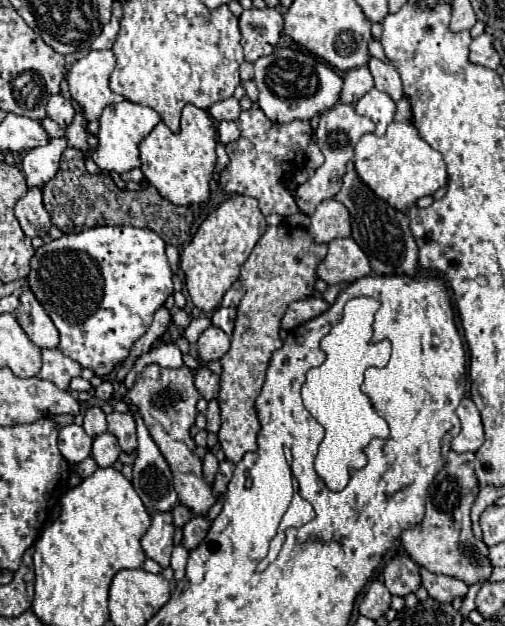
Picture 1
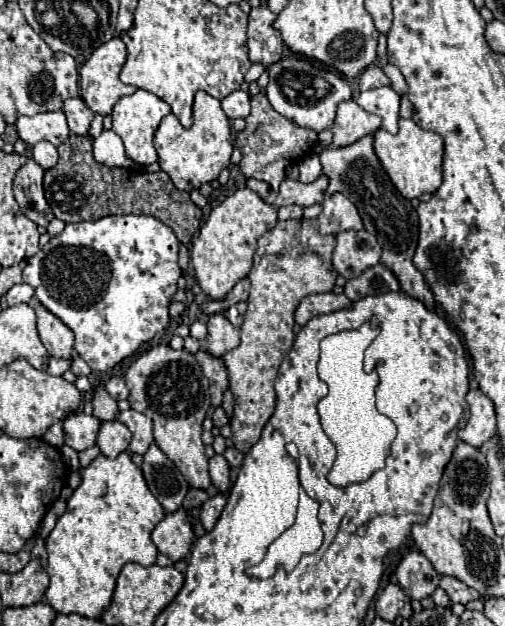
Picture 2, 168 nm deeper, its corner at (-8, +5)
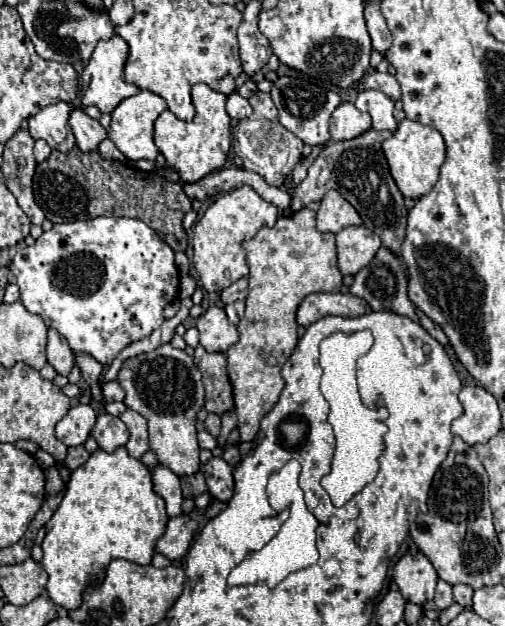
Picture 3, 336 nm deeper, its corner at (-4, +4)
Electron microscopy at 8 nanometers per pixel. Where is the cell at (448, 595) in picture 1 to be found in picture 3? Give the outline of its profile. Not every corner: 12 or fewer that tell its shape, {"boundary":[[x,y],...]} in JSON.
{"boundary":[[468,584],[454,586],[454,600],[464,608],[472,606],[474,590]]}

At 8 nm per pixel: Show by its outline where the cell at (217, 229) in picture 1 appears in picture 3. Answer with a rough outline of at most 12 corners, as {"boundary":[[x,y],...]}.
{"boundary":[[252,186],[220,196],[194,226],[200,286],[248,276],[244,244],[276,224]]}

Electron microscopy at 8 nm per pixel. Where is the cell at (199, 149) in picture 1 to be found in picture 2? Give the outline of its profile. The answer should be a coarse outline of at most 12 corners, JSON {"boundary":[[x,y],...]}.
{"boundary":[[204,91],[194,123],[170,113],[154,135],[158,165],[180,191],[218,179],[232,155],[230,119]]}

